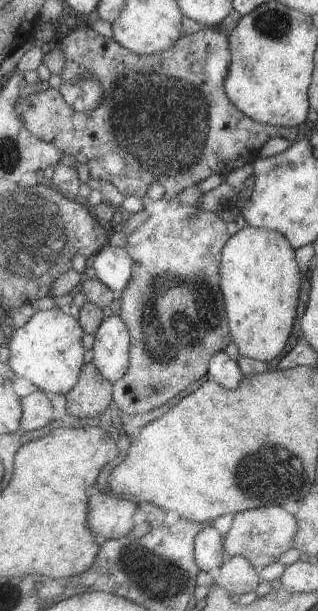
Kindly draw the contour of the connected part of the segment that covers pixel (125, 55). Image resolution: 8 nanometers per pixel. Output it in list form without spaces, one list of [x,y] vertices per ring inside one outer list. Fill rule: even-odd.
[[[205,27],[194,34],[185,34],[175,40],[175,46],[164,52],[153,55],[137,55],[117,42],[113,37],[105,38],[93,28],[76,28],[71,30],[61,44],[67,60],[65,70],[60,75],[62,82],[75,83],[77,78],[85,74],[93,74],[99,78],[105,100],[93,112],[81,112],[71,108],[63,98],[60,90],[49,88],[35,92],[31,96],[21,96],[17,104],[18,112],[31,133],[39,140],[54,143],[63,153],[72,155],[90,170],[93,184],[107,181],[113,184],[124,196],[145,198],[151,184],[160,182],[165,188],[164,198],[175,198],[184,188],[198,184],[206,178],[242,168],[259,157],[260,148],[270,138],[284,138],[289,142],[299,139],[297,127],[275,127],[259,124],[243,116],[225,92],[227,77],[227,38],[225,34]],[[117,154],[123,160],[119,172],[109,170],[109,162],[105,156]]]

